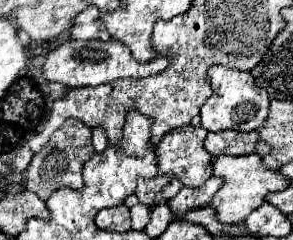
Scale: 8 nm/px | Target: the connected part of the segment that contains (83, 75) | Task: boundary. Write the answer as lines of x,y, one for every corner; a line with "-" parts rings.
65,41
45,55
43,77
47,81
57,81
65,87
97,87
117,79
143,79
161,73
167,67
167,59
157,57
147,63
135,61
131,51
119,41

